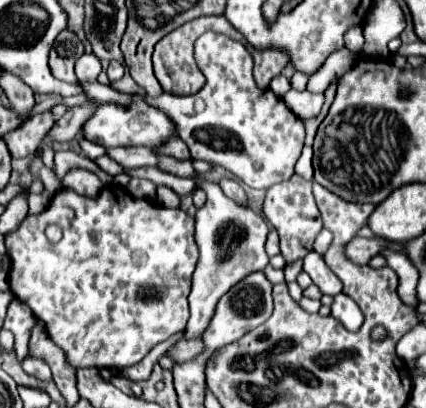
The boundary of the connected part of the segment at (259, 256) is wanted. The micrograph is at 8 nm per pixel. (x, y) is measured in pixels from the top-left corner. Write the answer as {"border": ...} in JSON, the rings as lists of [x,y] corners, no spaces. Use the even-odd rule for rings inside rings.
{"border":[[[203,179],[201,189],[207,193],[207,203],[197,209],[195,215],[195,241],[199,247],[199,263],[193,273],[193,287],[189,295],[191,319],[185,327],[187,339],[197,339],[215,311],[215,303],[225,295],[235,283],[247,277],[253,271],[261,271],[269,257],[265,253],[265,239],[267,239],[267,223],[255,211],[237,205],[233,199],[223,195],[221,187],[213,181]]]}

